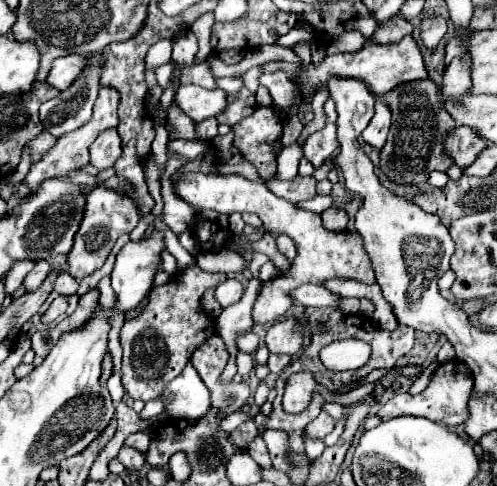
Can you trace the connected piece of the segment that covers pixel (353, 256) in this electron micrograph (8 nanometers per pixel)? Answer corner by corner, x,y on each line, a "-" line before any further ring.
184,173
176,181
174,193
186,201
188,205
206,211
212,209
222,215
232,215
232,213
256,213
262,223
268,227
270,233
274,235
288,235
290,239
296,241
298,255
292,263
292,269
272,281
262,283
262,289
258,293
258,299
254,303
252,317
256,323
272,323
278,317
282,317
290,305
292,299
288,297
288,291
292,287
298,287
302,283
322,283
332,277
350,277
358,279
362,283
374,283
374,271
370,265
370,259
362,247
362,239
358,233
332,233
322,227
320,215
312,211
302,211
294,203
288,203
282,197
272,195
272,191
266,189
266,185
248,181
240,175
220,175
220,173

